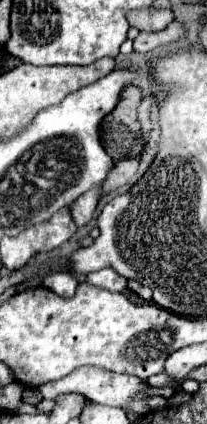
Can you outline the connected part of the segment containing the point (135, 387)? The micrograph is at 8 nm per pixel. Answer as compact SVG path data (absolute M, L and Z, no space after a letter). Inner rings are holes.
M82 366L60 378L56 382L42 384L38 390L44 398L58 398L60 394L82 394L92 402L108 404L108 406L122 406L128 402L136 392L146 390L146 382L126 374L114 374L110 370L98 370L96 366Z

